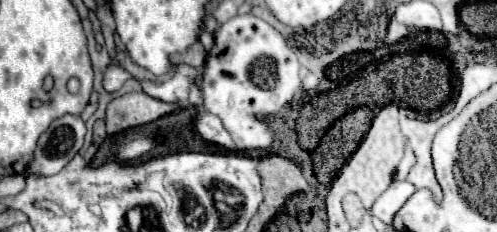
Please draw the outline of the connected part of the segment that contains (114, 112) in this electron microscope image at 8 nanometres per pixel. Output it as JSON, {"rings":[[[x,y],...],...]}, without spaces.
{"rings":[[[127,93],[107,105],[107,133],[115,135],[131,127],[147,125],[167,113],[173,113],[173,109],[173,103],[153,99],[147,93]]]}

